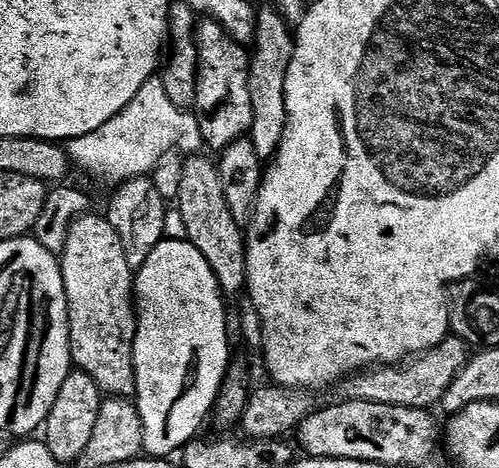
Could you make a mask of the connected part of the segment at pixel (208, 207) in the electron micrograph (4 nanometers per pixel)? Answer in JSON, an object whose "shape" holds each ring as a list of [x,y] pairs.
{"shape":[[[191,154],[183,161],[181,190],[177,207],[183,219],[186,239],[191,241],[197,250],[209,262],[209,268],[219,283],[224,297],[238,297],[247,286],[247,242],[244,229],[233,218],[229,211],[229,202],[225,202],[225,186],[221,186],[219,170],[214,159],[204,154]]]}

